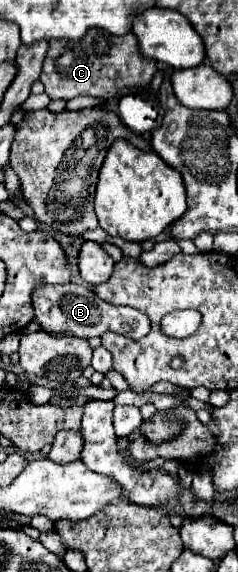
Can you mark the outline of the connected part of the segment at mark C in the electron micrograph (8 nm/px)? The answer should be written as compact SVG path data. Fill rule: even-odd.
M90 30L78 42L52 40L42 64L40 80L52 100L72 100L76 96L92 96L110 102L124 88L138 88L148 92L158 64L140 54L134 34L114 36L106 30Z

